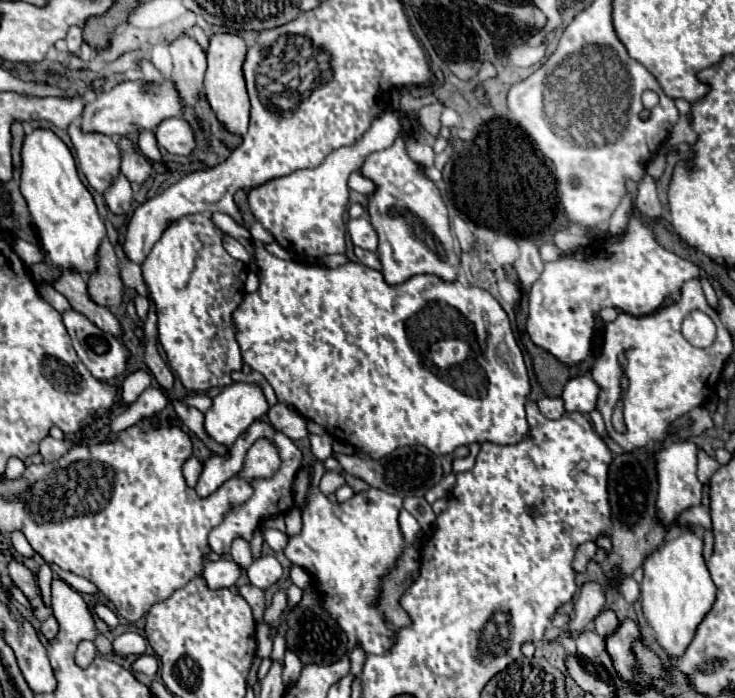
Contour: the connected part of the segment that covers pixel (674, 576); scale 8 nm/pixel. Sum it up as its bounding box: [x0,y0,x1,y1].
[641,530,715,656]

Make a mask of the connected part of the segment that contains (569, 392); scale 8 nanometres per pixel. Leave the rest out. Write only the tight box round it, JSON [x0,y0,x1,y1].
[563,376,599,414]

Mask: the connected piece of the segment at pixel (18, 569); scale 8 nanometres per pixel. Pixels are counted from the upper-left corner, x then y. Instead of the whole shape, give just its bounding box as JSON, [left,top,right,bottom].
[9,560,37,600]

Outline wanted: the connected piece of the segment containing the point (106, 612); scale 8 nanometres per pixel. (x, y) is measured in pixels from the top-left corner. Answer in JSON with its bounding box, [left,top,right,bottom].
[95,604,119,626]

